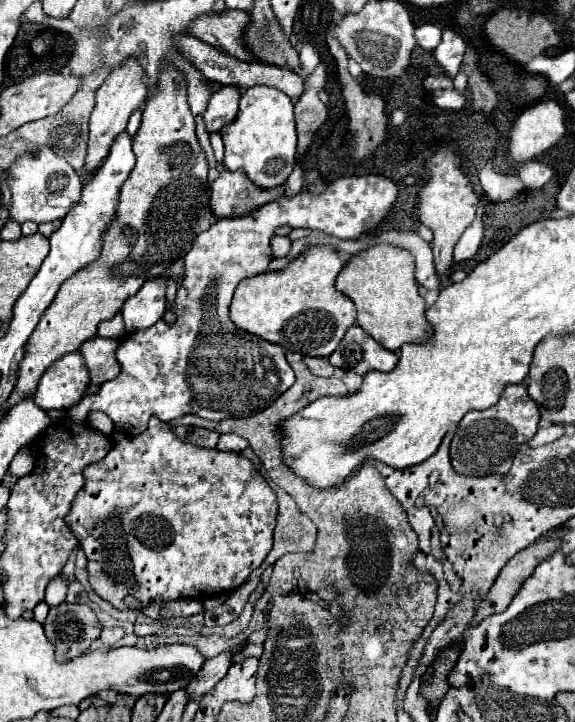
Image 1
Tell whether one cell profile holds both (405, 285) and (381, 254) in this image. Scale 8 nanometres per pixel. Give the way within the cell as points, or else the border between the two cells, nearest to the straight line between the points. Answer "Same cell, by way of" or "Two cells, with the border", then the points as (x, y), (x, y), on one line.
Same cell, by way of (389, 273)

